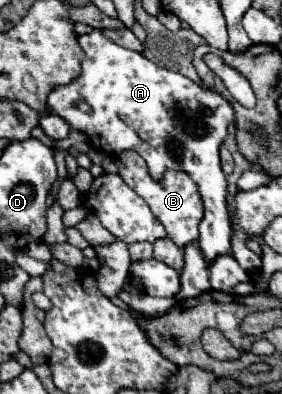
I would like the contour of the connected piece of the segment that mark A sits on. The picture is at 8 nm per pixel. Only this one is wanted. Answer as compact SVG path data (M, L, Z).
M94 29L92 33L78 37L78 41L86 53L82 61L82 73L70 85L56 87L48 95L48 107L56 115L60 115L72 129L82 131L90 139L94 149L102 149L104 153L114 155L126 149L134 149L136 153L140 153L148 163L150 177L156 181L162 181L162 175L168 169L186 171L198 185L198 191L204 201L204 217L200 221L200 249L204 251L208 263L212 263L216 255L228 255L232 225L226 209L228 183L220 167L218 149L228 133L228 125L234 121L232 105L212 89L206 89L176 71L158 67L156 63L148 61L142 53L112 43L100 29Z

